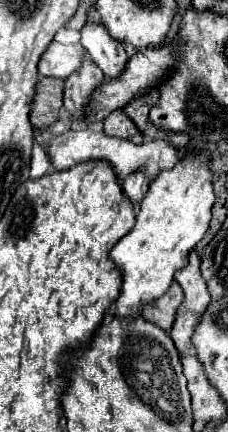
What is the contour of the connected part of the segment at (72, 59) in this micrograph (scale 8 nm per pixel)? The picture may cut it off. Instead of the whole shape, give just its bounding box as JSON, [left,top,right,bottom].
[38,43,86,79]

